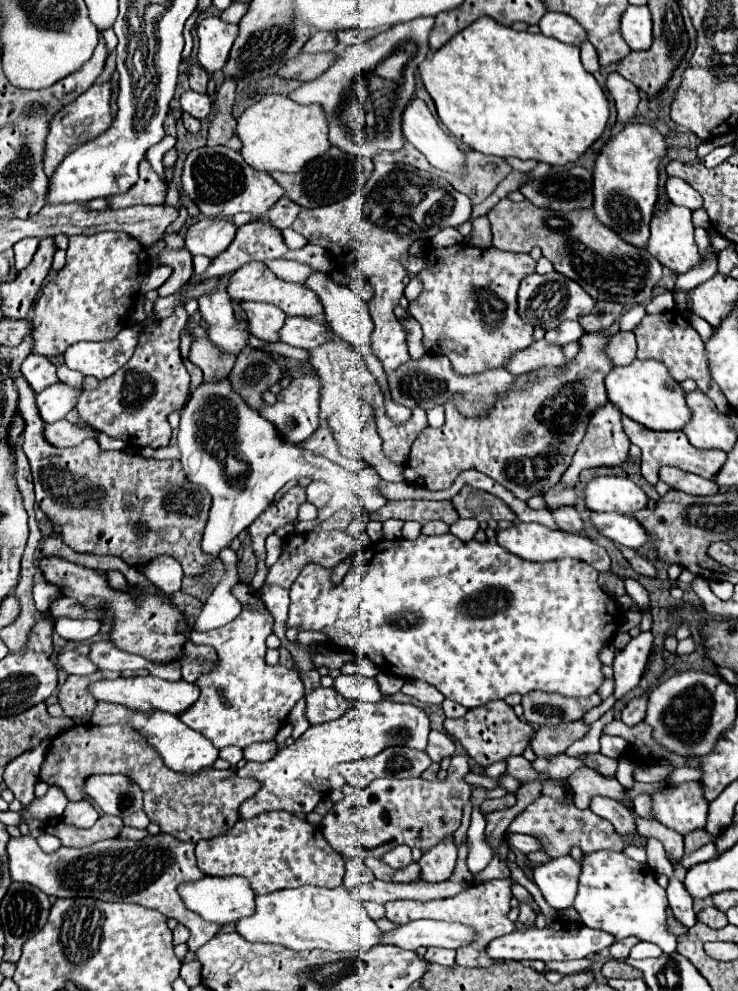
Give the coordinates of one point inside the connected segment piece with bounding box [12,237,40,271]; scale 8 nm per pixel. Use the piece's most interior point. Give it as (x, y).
(24, 251)

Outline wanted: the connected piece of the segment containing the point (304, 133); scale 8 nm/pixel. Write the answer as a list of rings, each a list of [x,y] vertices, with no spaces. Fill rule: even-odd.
[[[264,95],[258,103],[248,107],[240,115],[236,133],[238,133],[240,141],[244,143],[240,153],[246,159],[246,163],[250,163],[254,169],[266,171],[266,173],[270,173],[270,171],[296,173],[296,171],[300,171],[300,167],[304,167],[304,163],[308,163],[308,159],[320,157],[320,155],[324,155],[324,151],[328,151],[332,147],[332,143],[328,139],[328,123],[326,123],[324,109],[318,105],[300,105],[300,103],[292,101],[288,95]]]

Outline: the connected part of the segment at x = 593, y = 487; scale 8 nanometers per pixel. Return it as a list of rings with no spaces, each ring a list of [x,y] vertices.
[[[594,477],[584,487],[586,507],[632,515],[648,503],[646,493],[628,477]]]

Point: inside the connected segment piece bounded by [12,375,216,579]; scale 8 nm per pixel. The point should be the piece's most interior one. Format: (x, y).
(117, 503)

